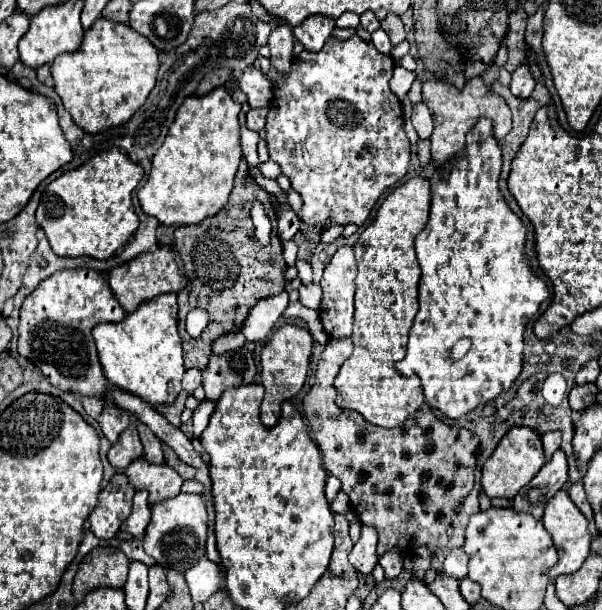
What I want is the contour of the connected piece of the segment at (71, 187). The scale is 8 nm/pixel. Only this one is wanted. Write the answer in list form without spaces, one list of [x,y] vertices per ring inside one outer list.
[[[118,148],[96,154],[76,170],[64,172],[50,182],[36,210],[36,220],[46,232],[56,256],[90,256],[108,260],[116,248],[124,246],[138,228],[138,216],[132,206],[132,192],[144,178],[140,164],[132,162]]]

